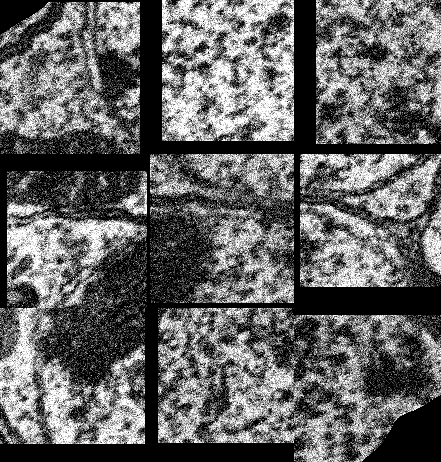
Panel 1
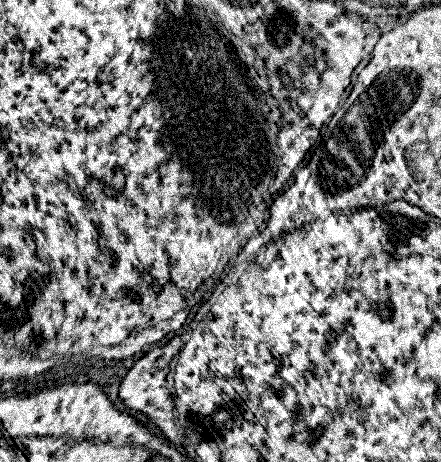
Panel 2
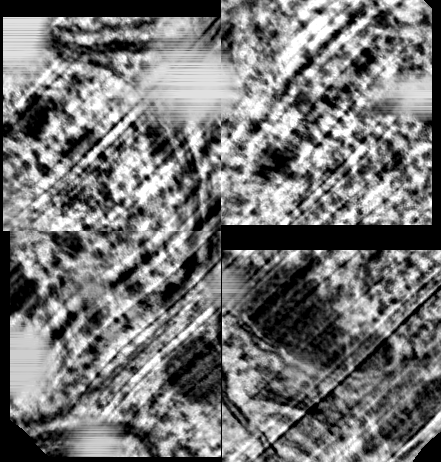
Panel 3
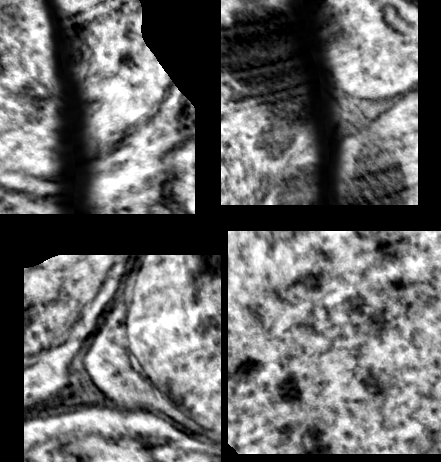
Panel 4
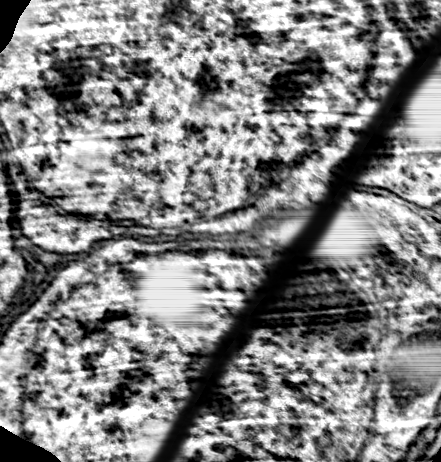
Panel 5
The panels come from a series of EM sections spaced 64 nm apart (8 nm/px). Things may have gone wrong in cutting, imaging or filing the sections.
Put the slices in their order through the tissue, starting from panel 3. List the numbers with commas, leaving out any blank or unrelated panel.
3, 4, 5, 2, 1

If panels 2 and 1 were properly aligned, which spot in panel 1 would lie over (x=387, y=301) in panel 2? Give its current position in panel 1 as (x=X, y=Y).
(x=219, y=41)

